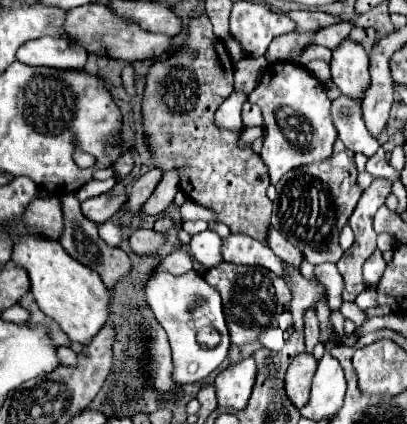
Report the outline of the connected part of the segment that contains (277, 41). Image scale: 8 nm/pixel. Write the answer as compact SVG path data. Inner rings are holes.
M314 30L314 32L294 32L294 34L274 38L272 44L266 50L266 62L274 64L274 62L280 62L280 60L288 60L292 50L304 48L306 44L310 44L310 40L316 36L316 32L318 30Z

